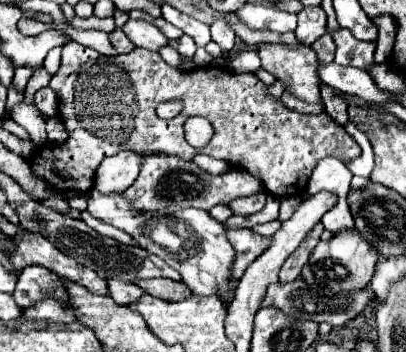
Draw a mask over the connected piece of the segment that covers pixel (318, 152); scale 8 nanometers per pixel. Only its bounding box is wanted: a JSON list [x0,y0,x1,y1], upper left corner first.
[31,40,361,198]

